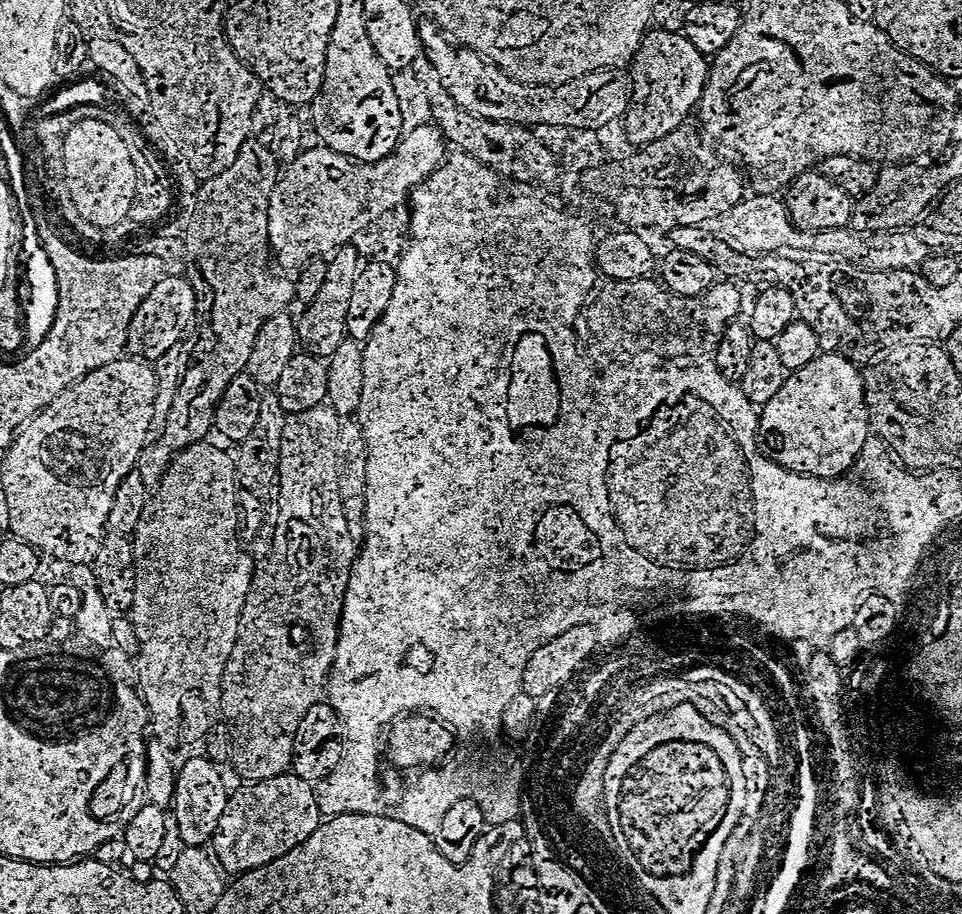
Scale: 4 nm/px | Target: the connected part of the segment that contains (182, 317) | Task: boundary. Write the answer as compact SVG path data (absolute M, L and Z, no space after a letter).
M165 275L164 280L158 282L154 290L150 290L142 306L138 306L130 322L128 342L131 355L145 362L157 362L156 360L162 359L167 352L174 351L183 342L188 327L197 323L196 301L195 290L189 280L183 275Z

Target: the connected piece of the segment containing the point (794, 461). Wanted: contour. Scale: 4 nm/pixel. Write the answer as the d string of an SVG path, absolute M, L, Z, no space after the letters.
M821 354L804 369L789 375L776 397L763 405L760 412L760 432L756 436L760 451L775 464L794 474L813 476L819 480L838 480L841 476L847 476L868 439L870 421L868 403L864 400L864 377L861 369L852 361L831 354Z

